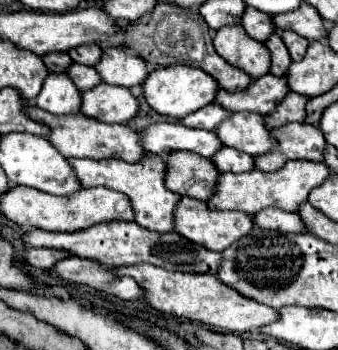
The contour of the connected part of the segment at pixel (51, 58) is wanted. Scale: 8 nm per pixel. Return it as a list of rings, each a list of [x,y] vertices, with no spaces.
[[[51,52],[51,54],[45,54],[43,56],[43,62],[45,62],[45,66],[51,72],[67,72],[69,66],[73,64],[73,60],[69,58],[67,52]]]

